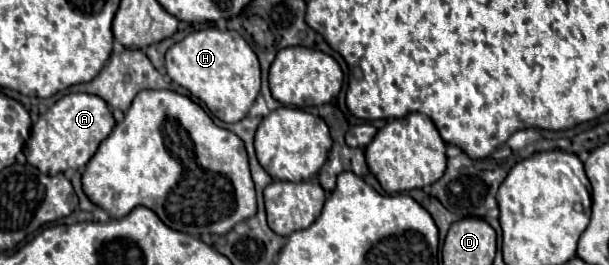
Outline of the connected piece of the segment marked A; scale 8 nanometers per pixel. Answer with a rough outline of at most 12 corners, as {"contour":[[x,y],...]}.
{"contour":[[61,97],[31,129],[27,161],[81,169],[113,131],[109,105]]}

